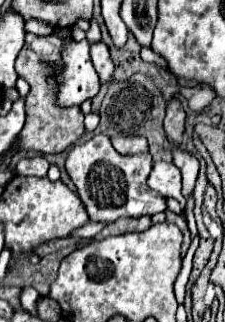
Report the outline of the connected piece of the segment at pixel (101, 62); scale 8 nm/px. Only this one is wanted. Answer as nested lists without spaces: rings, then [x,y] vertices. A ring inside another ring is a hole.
[[[96,42],[90,46],[90,56],[92,56],[92,64],[100,76],[100,84],[106,84],[112,80],[114,74],[114,62],[110,58],[108,46],[104,42]]]

